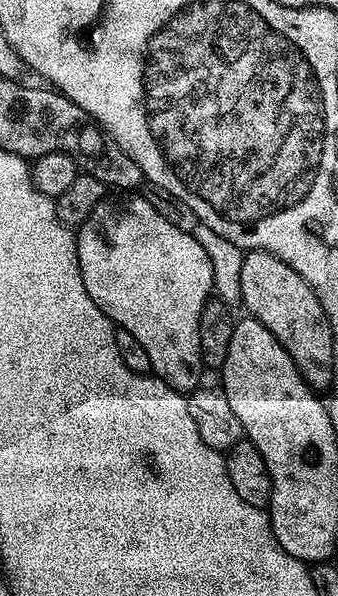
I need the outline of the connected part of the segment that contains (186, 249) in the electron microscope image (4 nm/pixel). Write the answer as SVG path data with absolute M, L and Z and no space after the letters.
M144 197L117 198L120 198L117 202L100 202L98 208L94 208L94 212L90 212L88 219L75 231L82 284L86 284L90 300L102 308L113 326L130 332L130 336L134 336L134 340L146 348L155 377L161 378L170 388L191 392L201 385L198 324L202 308L214 294L210 256L206 256L206 248L198 244L193 234L182 232L182 228L174 228L174 224L170 224L170 220L159 214Z

